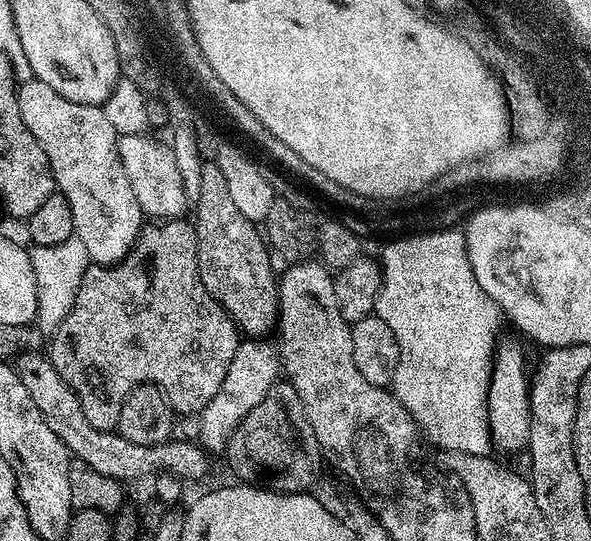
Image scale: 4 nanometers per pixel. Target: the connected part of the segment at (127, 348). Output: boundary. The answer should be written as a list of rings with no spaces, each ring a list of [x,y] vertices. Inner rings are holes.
[[[184,218],[154,222],[149,225],[153,227],[146,226],[137,236],[133,250],[121,262],[88,267],[85,270],[83,281],[79,285],[79,293],[75,297],[75,305],[71,309],[71,313],[57,326],[57,330],[52,332],[53,344],[50,345],[49,351],[47,350],[47,357],[53,362],[53,368],[59,373],[59,377],[63,377],[63,381],[67,381],[69,388],[77,394],[83,405],[83,413],[87,417],[87,421],[91,421],[91,425],[97,431],[111,431],[116,428],[129,392],[135,387],[140,387],[143,383],[152,383],[166,392],[169,405],[178,416],[200,416],[201,411],[219,393],[219,389],[223,385],[223,377],[227,377],[227,369],[231,369],[231,357],[235,357],[235,349],[239,342],[239,328],[230,319],[229,312],[203,285],[197,264],[197,232],[192,222],[185,222]]]

